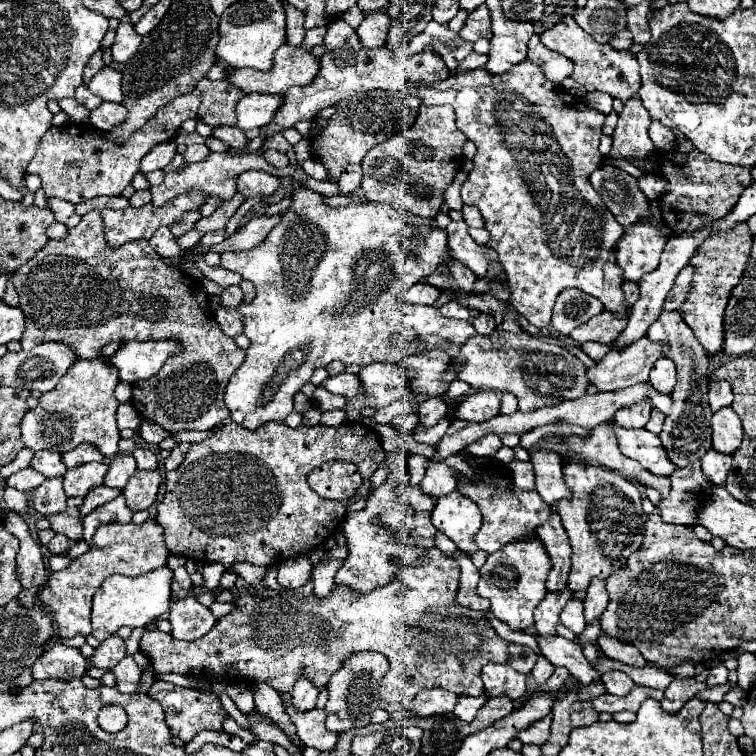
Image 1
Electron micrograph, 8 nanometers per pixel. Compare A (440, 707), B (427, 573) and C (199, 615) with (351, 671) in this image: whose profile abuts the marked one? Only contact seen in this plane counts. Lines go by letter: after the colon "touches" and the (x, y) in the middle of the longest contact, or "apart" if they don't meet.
A: apart
B: touches (365, 651)
C: apart

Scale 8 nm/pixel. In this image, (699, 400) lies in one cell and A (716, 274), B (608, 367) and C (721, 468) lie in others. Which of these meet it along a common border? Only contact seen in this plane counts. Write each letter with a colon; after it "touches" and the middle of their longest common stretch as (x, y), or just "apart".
A: touches (693, 333)
B: touches (655, 342)
C: touches (705, 452)

